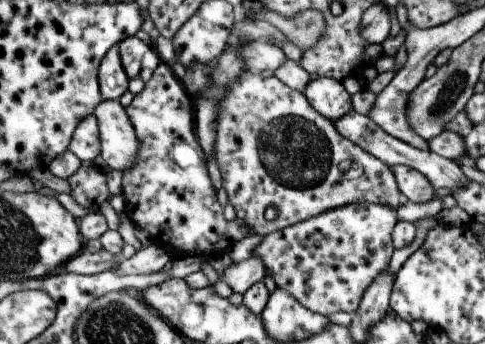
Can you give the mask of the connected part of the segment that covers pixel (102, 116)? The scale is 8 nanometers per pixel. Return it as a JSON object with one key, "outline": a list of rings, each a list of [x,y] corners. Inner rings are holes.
{"outline":[[[102,101],[94,109],[100,134],[100,154],[115,171],[130,170],[138,158],[138,138],[120,101]]]}

